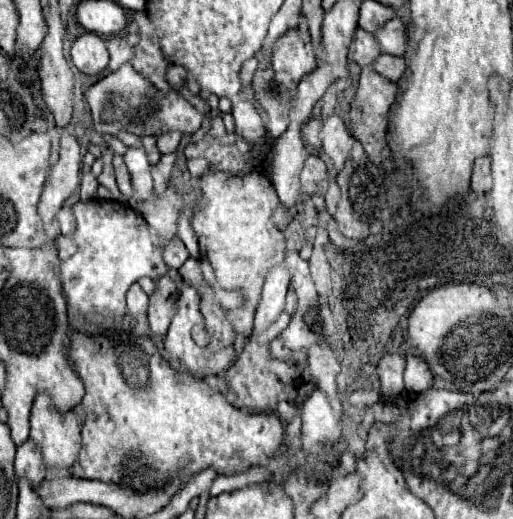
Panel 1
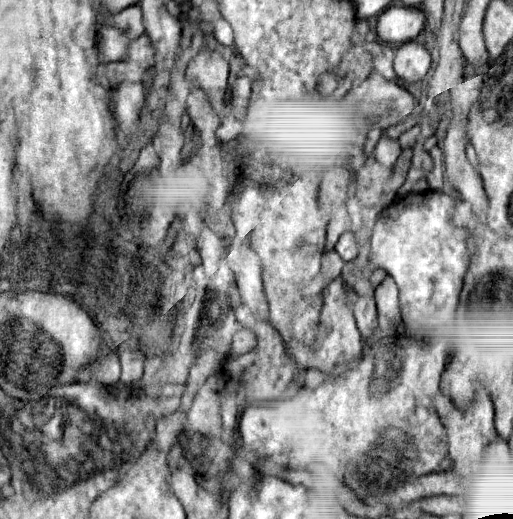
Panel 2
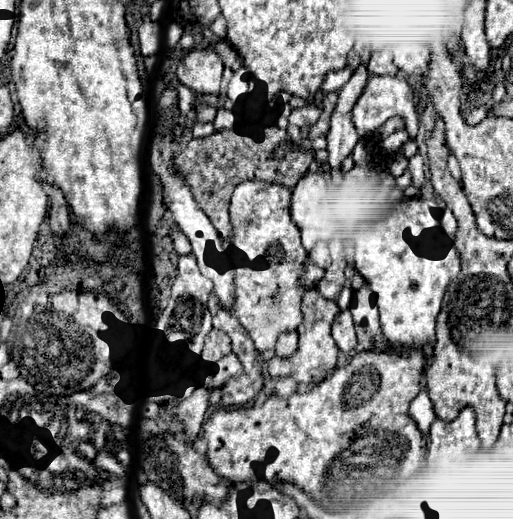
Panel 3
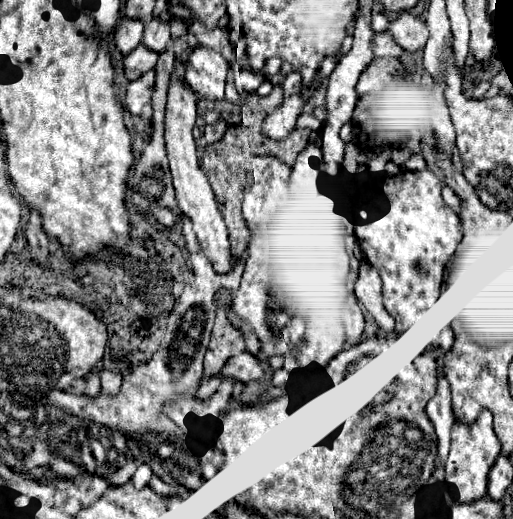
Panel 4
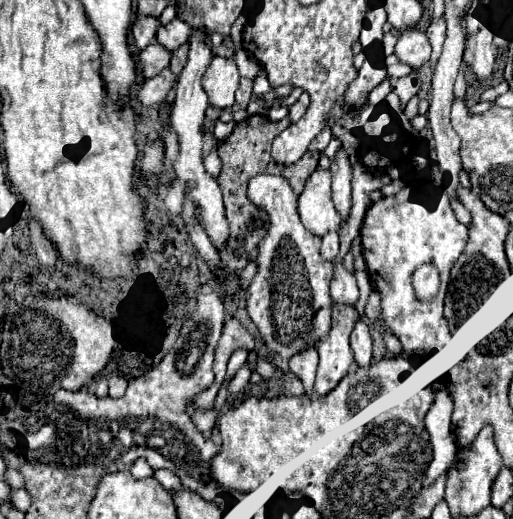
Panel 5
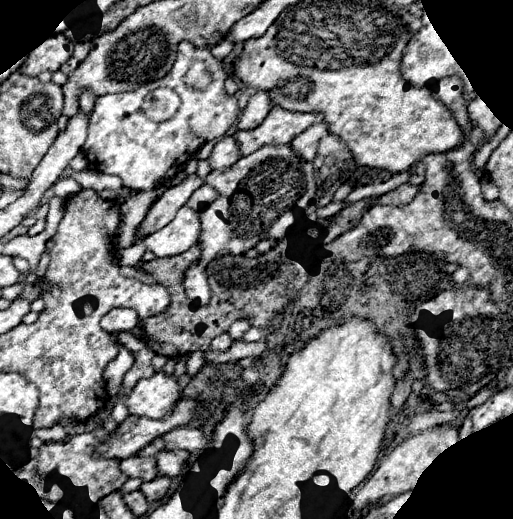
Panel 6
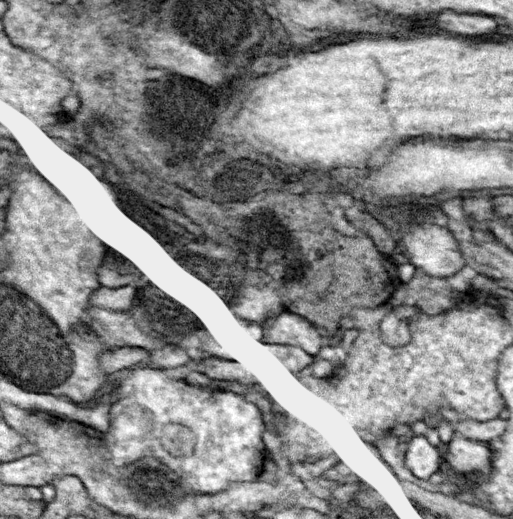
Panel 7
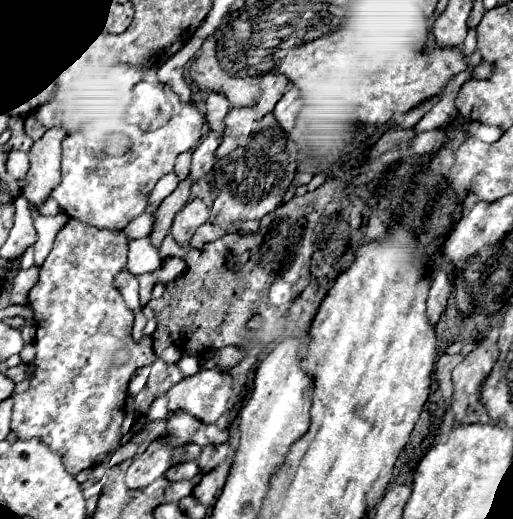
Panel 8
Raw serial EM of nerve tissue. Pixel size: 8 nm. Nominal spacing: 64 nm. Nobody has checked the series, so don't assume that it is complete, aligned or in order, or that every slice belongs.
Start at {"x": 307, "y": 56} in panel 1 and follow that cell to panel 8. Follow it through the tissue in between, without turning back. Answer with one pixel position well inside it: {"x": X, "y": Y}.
{"x": 205, "y": 396}

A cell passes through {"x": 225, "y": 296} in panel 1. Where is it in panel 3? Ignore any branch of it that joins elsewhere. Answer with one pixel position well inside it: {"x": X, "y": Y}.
{"x": 313, "y": 275}

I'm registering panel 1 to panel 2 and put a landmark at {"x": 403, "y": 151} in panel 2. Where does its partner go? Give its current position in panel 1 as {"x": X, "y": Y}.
{"x": 120, "y": 158}

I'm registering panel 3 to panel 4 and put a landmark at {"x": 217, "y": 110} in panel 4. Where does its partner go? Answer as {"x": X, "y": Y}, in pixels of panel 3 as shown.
{"x": 210, "y": 111}

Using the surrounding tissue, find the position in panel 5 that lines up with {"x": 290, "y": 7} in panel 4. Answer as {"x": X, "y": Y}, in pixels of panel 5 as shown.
{"x": 304, "y": 33}

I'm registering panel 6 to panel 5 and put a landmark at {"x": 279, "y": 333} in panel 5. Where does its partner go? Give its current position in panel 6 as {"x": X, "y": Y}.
{"x": 296, "y": 189}

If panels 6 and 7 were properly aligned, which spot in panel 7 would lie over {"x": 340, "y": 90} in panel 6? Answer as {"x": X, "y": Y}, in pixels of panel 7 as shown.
{"x": 61, "y": 302}

